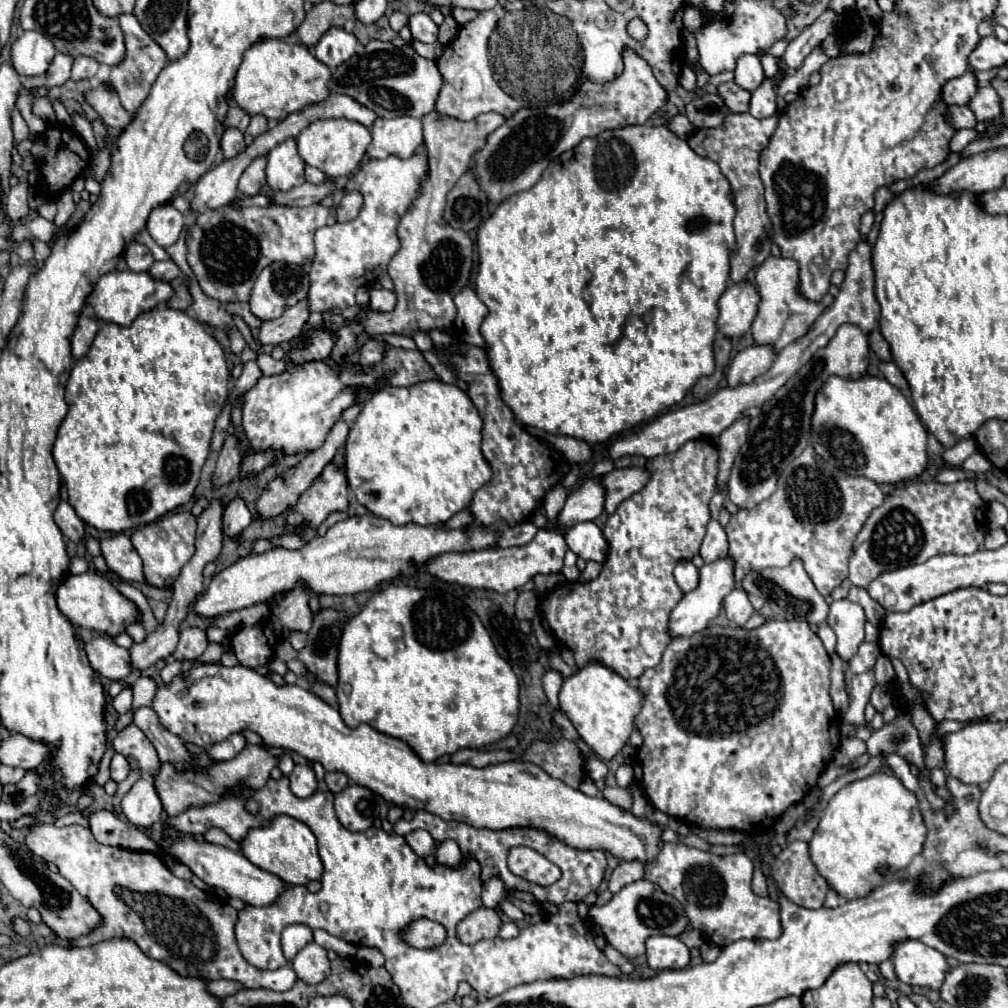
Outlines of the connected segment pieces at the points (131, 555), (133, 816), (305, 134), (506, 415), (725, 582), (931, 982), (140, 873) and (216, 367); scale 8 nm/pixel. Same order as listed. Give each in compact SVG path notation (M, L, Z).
M118 533L114 537L100 541L102 557L110 571L114 571L122 581L144 583L142 577L142 559L138 557L136 549L130 543L130 537Z
M142 777L132 785L132 789L122 797L122 811L136 827L150 827L160 821L164 809L158 801L152 777Z
M322 119L322 121L314 121L312 125L308 125L296 137L296 141L298 141L298 153L308 165L322 169L322 173L326 173L330 179L336 179L344 175L350 177L360 167L372 137L370 137L370 129L358 121Z
M462 345L462 349L464 355L458 353L452 355L446 349L442 351L454 363L456 369L454 375L470 385L468 397L472 399L480 417L484 419L482 453L494 471L492 479L474 493L470 505L470 511L474 515L474 525L490 525L502 517L510 525L516 525L518 521L526 521L526 517L532 517L546 491L568 473L568 461L558 451L552 451L546 443L538 441L522 425L516 423L512 409L500 397L500 387L488 365L486 351L472 345Z
M722 557L722 559L716 559L712 563L704 563L700 567L700 583L696 589L692 589L690 593L686 593L682 597L682 601L676 605L676 609L672 611L670 615L670 635L672 637L690 637L702 629L708 627L708 623L720 613L718 611L718 605L722 609L722 601L724 597L732 591L732 587L736 585L734 581L734 561L732 557Z
M916 939L898 941L890 959L894 963L896 977L912 987L918 985L938 989L948 969L946 957L942 957L942 953Z
M36 823L26 829L26 847L42 857L48 863L54 863L62 877L66 877L74 889L88 899L88 903L100 913L102 921L98 927L94 927L88 935L82 935L80 939L74 939L74 947L90 947L98 941L114 939L114 937L128 937L138 943L138 947L152 959L164 961L180 975L190 977L202 977L206 981L214 979L234 979L244 983L246 989L272 989L272 991L286 991L296 983L296 973L290 965L280 967L276 971L268 969L256 969L252 967L242 953L238 951L236 939L234 939L234 925L238 921L238 911L230 907L220 897L206 893L198 887L194 887L190 881L178 879L170 873L170 869L164 865L162 859L158 859L154 853L138 853L130 849L120 847L106 847L94 839L90 829L84 829L80 825L70 827L56 827L52 823Z
M158 305L146 313L140 313L130 327L120 327L114 323L102 323L98 333L96 333L96 339L92 341L90 351L86 353L86 357L78 359L74 363L74 369L72 369L70 379L66 383L68 413L66 413L66 417L58 429L58 437L54 443L54 461L56 461L56 467L58 467L66 487L68 487L70 505L74 507L78 517L84 523L88 523L100 531L116 531L118 533L118 531L126 531L126 529L134 529L134 527L152 523L152 521L160 519L162 515L166 515L168 511L188 503L196 485L198 485L204 461L210 453L210 439L214 433L216 417L228 399L228 379L230 379L230 371L228 371L224 349L204 329L202 323L198 323L196 319L186 315L184 311L176 311L176 309L170 309L166 305Z

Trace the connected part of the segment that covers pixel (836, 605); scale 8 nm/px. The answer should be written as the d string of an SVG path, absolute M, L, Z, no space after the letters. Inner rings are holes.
M848 599L834 601L830 605L828 625L834 629L838 637L836 653L844 663L848 663L850 657L854 657L854 653L858 651L858 645L864 641L866 615L862 613L862 607Z

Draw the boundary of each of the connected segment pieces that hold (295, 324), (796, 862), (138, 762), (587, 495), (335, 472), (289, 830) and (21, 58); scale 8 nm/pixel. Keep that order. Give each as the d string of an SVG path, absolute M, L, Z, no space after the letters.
M302 299L294 307L286 309L286 313L280 315L278 319L264 321L264 325L260 327L258 339L260 339L262 345L290 343L294 337L300 337L302 335L308 317L310 317L308 299Z
M792 841L782 849L772 865L772 877L796 905L808 909L820 909L824 905L828 883L812 863L806 841Z
M134 723L126 725L120 733L114 735L112 747L116 753L124 755L130 761L132 769L142 769L148 775L156 775L160 767L158 753L148 737Z
M598 477L586 479L582 487L572 491L566 499L564 509L556 517L556 525L550 525L552 531L564 535L572 525L580 521L594 521L604 509L602 485L598 485Z
M328 463L322 475L312 483L312 487L298 499L298 503L288 513L288 523L292 527L298 527L302 521L308 521L312 527L320 527L320 523L334 511L346 511L348 509L348 483L344 471L340 471L336 465Z
M282 815L274 817L270 825L262 829L250 829L246 841L240 843L244 857L248 857L256 867L278 875L288 885L306 885L308 881L320 879L322 875L322 861L316 847L316 837L308 825L302 821Z
M26 31L12 45L12 65L22 77L46 73L54 55L56 49L52 41L46 39L42 33L34 33L34 31Z

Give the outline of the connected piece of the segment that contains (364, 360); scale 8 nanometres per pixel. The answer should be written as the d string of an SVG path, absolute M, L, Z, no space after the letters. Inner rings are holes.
M368 339L362 349L360 349L360 365L364 367L370 367L374 363L378 363L382 359L382 345L380 341L374 341L374 339Z

